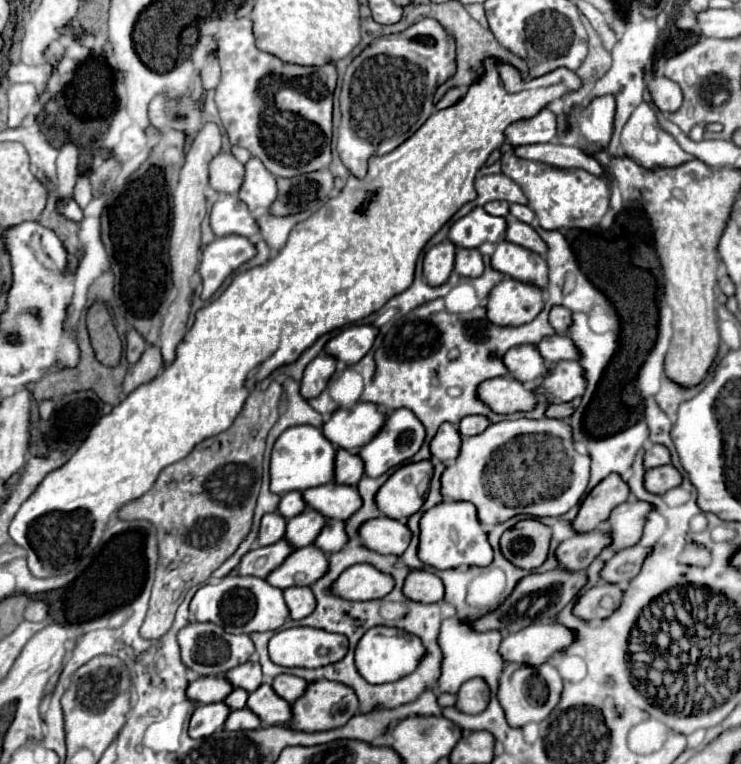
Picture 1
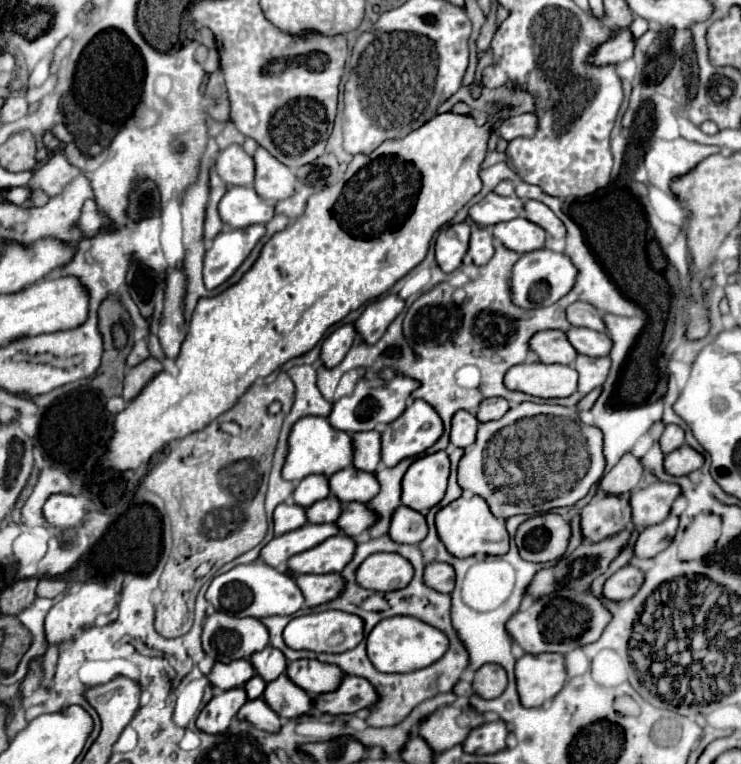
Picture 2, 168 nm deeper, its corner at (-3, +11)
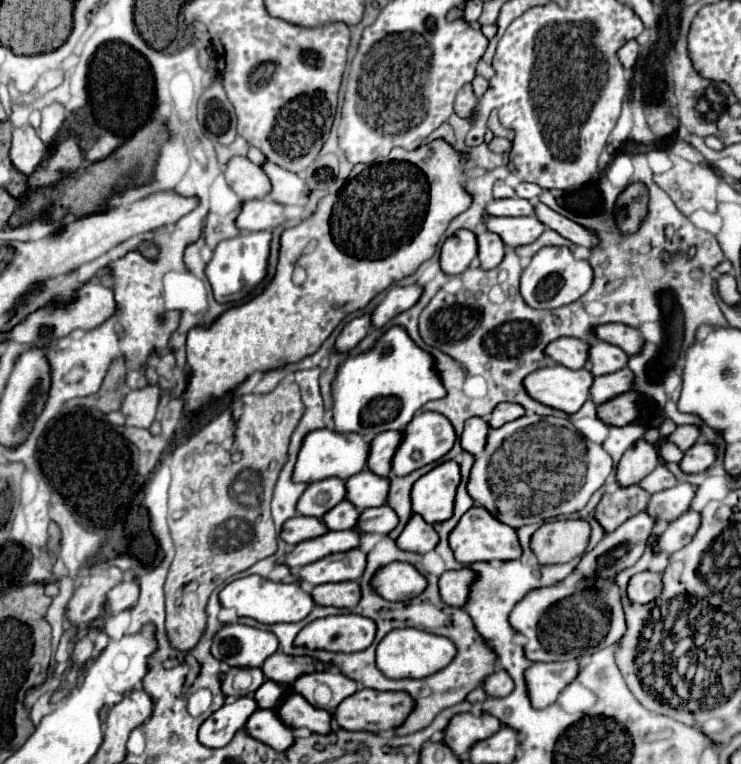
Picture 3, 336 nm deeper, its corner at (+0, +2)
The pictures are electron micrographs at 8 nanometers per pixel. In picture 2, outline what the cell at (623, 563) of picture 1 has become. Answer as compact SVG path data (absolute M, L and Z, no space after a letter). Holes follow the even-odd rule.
M668 516L664 522L642 530L634 544L634 558L652 558L658 552L662 552L676 534L676 528L678 528L678 518Z

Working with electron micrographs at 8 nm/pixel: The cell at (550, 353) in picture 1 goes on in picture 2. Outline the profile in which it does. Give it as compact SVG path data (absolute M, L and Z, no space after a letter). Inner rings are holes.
M570 328L566 332L566 338L578 354L586 356L606 356L612 344L604 332L596 332L590 328Z

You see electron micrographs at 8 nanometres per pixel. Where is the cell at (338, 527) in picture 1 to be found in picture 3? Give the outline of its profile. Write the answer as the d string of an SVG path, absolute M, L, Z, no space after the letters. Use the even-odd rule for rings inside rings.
M381 505L381 507L373 507L373 509L365 509L359 517L359 525L357 529L361 533L379 533L379 535L387 535L391 533L399 523L397 513L389 507L389 505Z

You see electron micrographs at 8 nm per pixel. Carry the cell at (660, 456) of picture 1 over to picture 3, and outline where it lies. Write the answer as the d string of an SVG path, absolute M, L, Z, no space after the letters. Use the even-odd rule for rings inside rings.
M681 425L667 439L671 443L675 443L681 451L687 451L689 447L695 445L695 441L699 439L699 435L701 435L701 429L697 425Z

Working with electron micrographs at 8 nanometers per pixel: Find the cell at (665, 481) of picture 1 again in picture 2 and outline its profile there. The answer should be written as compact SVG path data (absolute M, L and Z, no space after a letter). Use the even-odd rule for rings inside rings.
M686 444L676 448L674 452L666 454L666 458L664 458L664 470L670 476L686 476L692 470L698 470L702 464L704 464L704 458Z

